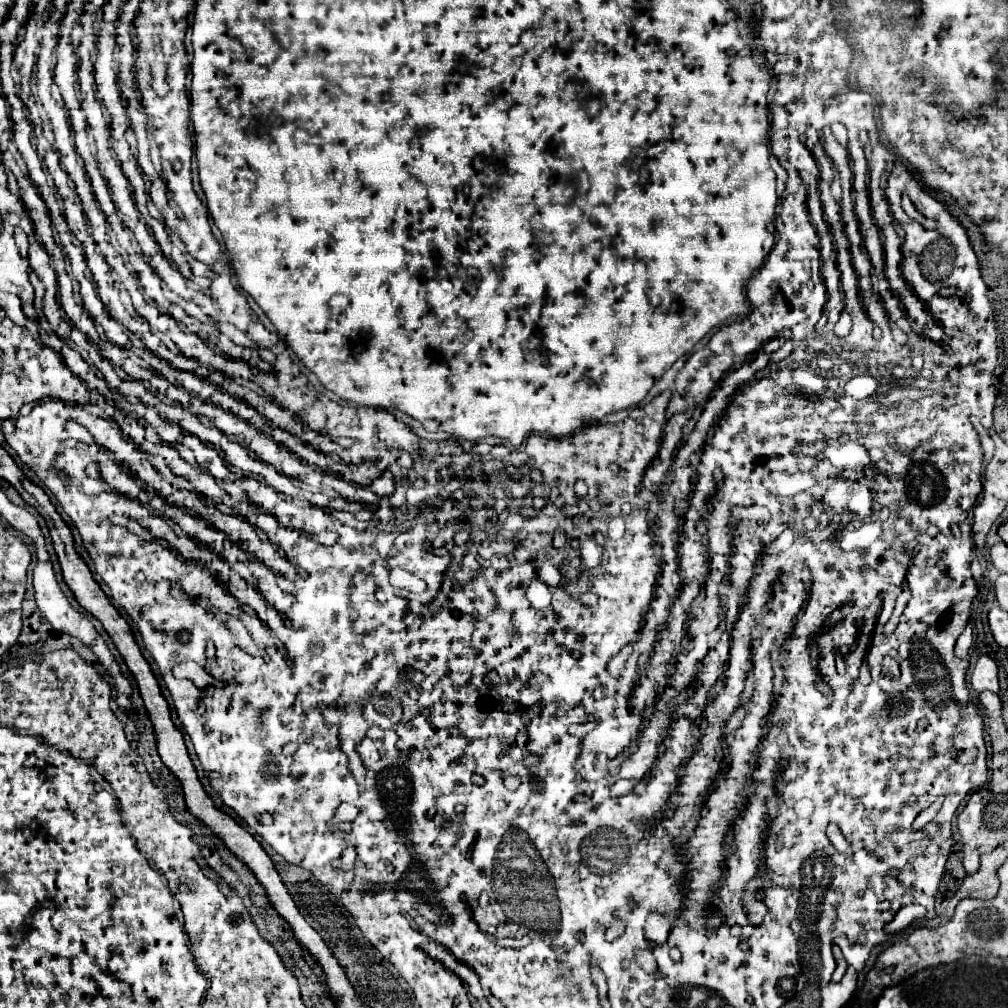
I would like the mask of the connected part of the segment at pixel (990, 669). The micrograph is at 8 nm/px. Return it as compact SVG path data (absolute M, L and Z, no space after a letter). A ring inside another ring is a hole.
M980 656L976 666L974 666L974 672L972 672L972 678L970 678L970 684L972 684L972 690L974 692L984 692L984 690L990 690L990 692L998 692L998 666L994 664L992 658L988 656Z

